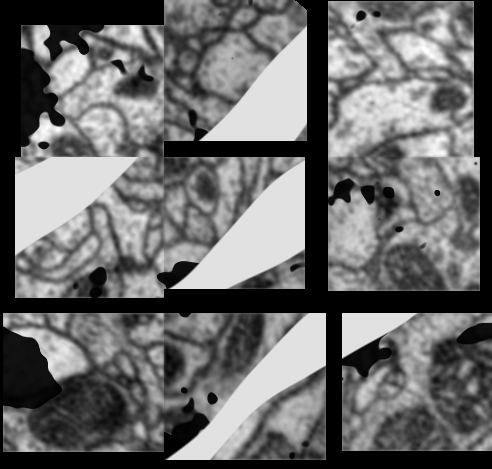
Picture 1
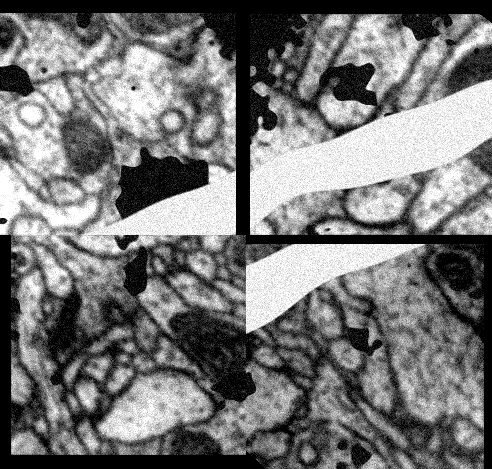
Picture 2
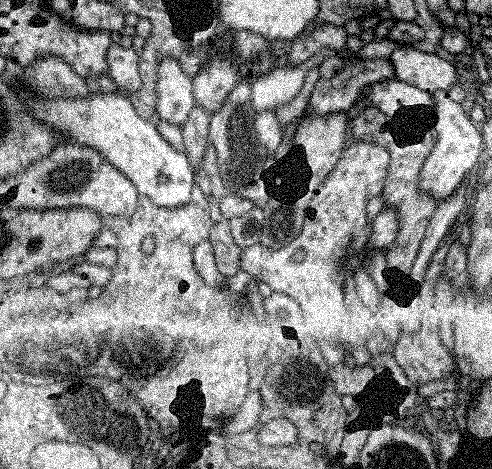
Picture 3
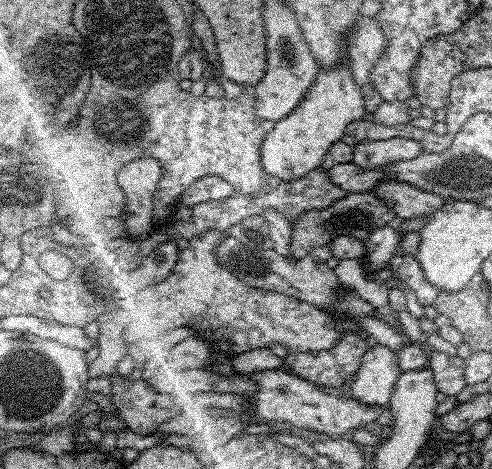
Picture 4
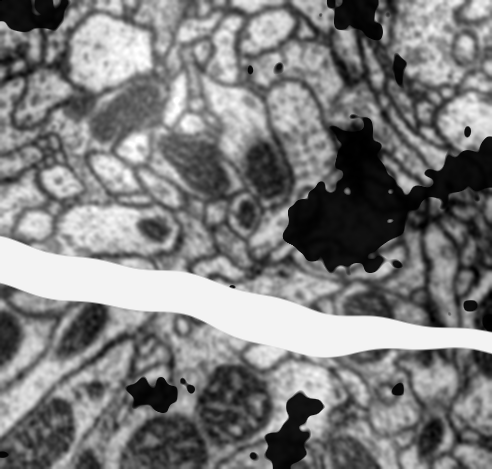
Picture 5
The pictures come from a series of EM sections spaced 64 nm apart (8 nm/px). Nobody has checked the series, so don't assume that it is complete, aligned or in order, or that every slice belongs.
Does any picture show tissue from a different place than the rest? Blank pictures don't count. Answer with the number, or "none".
none

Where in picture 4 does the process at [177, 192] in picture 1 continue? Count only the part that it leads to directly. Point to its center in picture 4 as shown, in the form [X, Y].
[281, 232]

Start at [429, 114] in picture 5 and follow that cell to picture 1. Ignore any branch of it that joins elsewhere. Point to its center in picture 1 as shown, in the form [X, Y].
[188, 60]

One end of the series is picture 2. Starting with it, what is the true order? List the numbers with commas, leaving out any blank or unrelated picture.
2, 4, 3, 5, 1

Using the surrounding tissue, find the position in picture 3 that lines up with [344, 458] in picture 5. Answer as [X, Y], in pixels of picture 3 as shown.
[170, 456]

